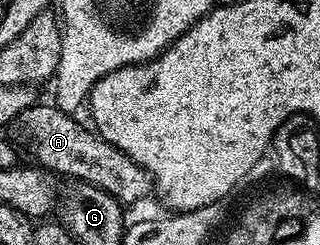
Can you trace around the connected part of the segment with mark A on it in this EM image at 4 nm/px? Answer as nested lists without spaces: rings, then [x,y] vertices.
[[[49,102],[41,103],[24,109],[24,113],[20,113],[16,120],[18,135],[30,146],[34,154],[33,162],[37,166],[46,168],[55,176],[67,175],[70,181],[92,185],[123,205],[138,203],[146,194],[151,194],[150,174],[136,165],[132,157],[101,139],[85,122],[77,123],[71,112],[61,111]]]

